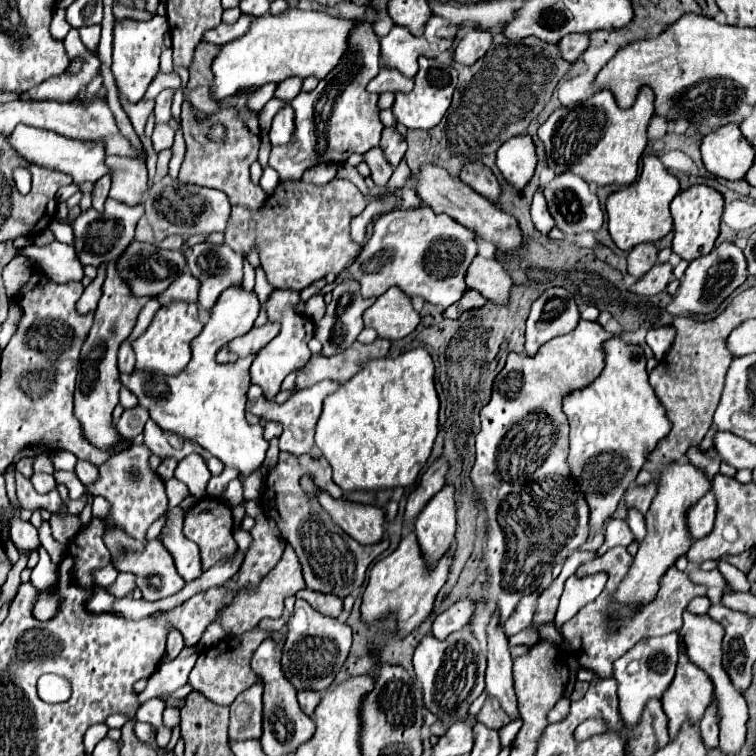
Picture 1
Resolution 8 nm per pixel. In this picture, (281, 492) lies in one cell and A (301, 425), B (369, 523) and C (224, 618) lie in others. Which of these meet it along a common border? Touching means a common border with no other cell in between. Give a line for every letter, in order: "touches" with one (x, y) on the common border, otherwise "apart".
A: touches (300, 455)
B: touches (340, 526)
C: touches (299, 563)

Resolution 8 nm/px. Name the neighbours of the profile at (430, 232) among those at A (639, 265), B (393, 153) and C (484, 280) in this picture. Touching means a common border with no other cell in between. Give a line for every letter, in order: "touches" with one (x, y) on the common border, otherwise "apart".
A: apart
B: apart
C: touches (466, 270)

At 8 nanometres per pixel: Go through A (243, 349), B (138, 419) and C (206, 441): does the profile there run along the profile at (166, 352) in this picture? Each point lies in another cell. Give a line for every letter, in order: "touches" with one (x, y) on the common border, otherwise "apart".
A: apart
B: apart
C: touches (187, 363)

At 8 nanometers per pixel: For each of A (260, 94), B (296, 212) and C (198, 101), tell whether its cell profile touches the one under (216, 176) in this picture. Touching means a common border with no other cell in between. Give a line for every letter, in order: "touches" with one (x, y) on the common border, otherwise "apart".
A: touches (249, 106)
B: touches (250, 208)
C: touches (213, 112)

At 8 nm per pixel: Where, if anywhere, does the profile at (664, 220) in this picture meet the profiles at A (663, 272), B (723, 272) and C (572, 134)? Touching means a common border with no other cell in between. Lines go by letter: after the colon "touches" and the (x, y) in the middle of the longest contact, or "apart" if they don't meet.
A: apart
B: apart
C: touches (629, 184)

